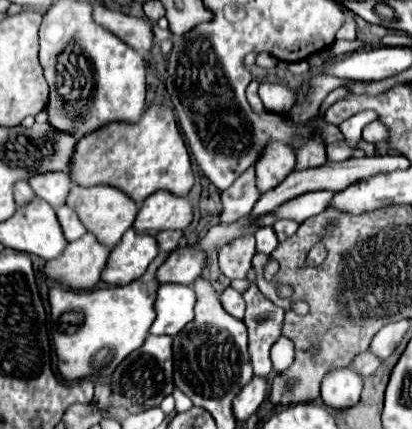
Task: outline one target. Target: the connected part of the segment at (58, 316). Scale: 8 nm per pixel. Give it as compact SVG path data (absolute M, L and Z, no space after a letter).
M169 253L157 255L139 279L123 287L71 291L55 285L49 291L51 337L57 353L57 369L63 379L107 379L131 351L141 347L155 319L153 303L159 287L155 271L165 257L169 257Z

